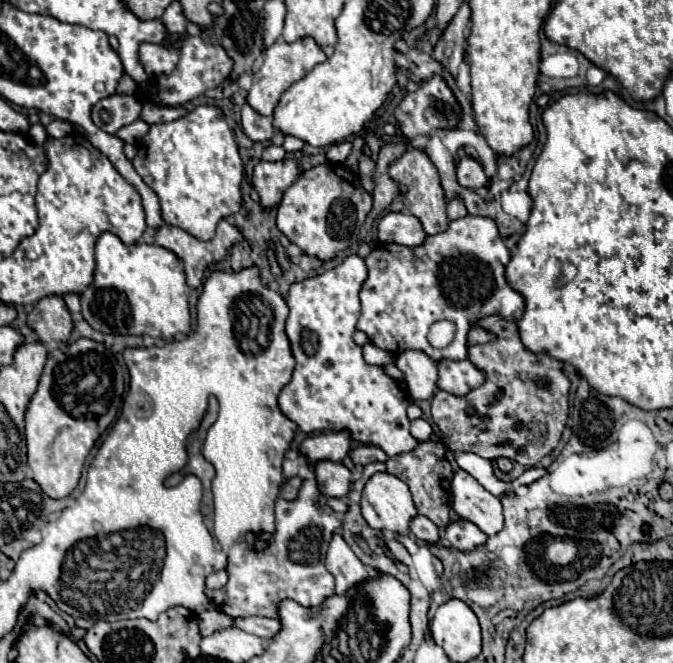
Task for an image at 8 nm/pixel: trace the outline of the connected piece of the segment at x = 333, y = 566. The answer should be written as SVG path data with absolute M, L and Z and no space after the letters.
M338 533L334 535L330 543L330 551L326 555L326 569L336 579L338 595L346 595L346 589L352 589L372 579L368 567L356 557L354 551L346 545L346 541Z

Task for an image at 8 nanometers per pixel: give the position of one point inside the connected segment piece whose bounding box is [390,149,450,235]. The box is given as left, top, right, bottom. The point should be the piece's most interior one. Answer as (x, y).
(425, 199)

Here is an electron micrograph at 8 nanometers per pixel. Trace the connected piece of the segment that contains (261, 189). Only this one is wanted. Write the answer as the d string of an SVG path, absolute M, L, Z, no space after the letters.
M296 159L282 161L260 161L254 167L252 187L260 195L262 209L274 209L280 205L284 191L296 183L300 171Z

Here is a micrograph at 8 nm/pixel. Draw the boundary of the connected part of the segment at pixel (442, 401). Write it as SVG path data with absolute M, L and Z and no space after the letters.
M488 315L484 319L478 319L474 323L476 327L490 331L496 339L484 345L468 343L468 359L486 375L484 383L476 389L470 389L466 395L452 395L448 391L438 391L432 399L432 419L440 429L440 441L446 449L458 453L476 453L484 459L498 459L508 457L516 463L522 463L526 467L534 467L540 463L560 441L562 431L568 421L568 391L570 391L570 379L562 373L562 369L552 369L554 359L546 353L532 353L526 349L518 337L518 325L516 321L508 321L500 315Z

